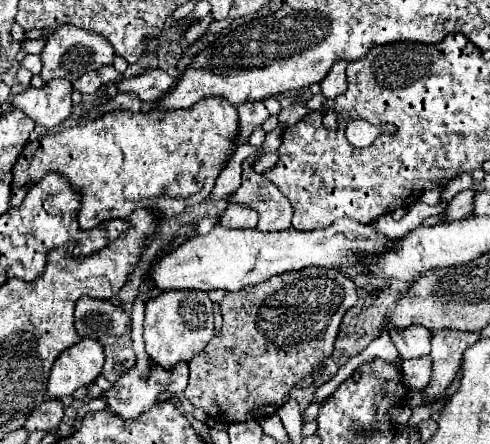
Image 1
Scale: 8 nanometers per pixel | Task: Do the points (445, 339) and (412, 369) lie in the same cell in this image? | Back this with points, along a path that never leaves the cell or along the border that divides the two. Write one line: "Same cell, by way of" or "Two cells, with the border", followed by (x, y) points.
Two cells, with the border (420, 391), (422, 388), (425, 388), (425, 385), (428, 385), (428, 382), (430, 381), (432, 375), (432, 359), (430, 358), (430, 355)

